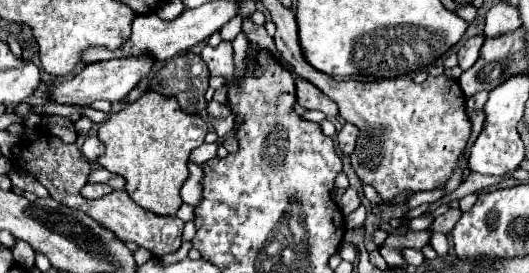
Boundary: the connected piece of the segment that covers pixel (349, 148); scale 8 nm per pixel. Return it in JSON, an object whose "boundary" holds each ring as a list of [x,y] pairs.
{"boundary":[[[344,124],[344,128],[338,132],[340,150],[344,154],[352,154],[354,146],[356,146],[356,140],[358,140],[358,128],[354,124]]]}

